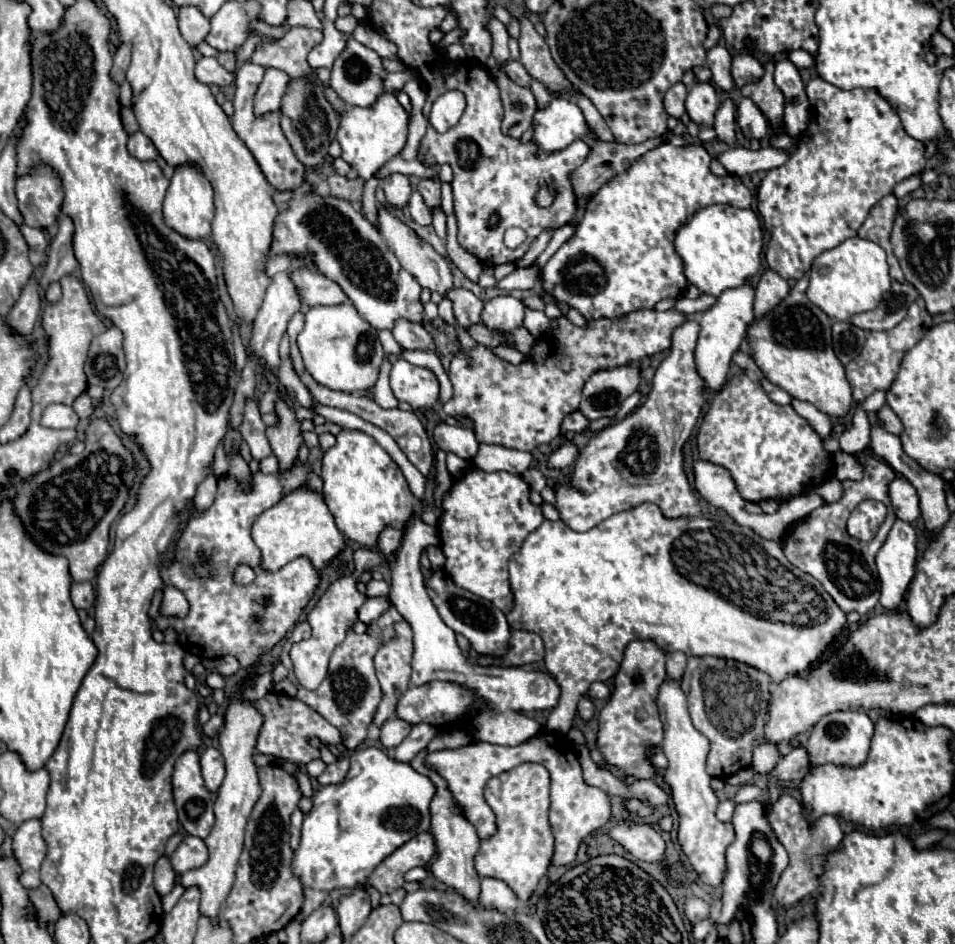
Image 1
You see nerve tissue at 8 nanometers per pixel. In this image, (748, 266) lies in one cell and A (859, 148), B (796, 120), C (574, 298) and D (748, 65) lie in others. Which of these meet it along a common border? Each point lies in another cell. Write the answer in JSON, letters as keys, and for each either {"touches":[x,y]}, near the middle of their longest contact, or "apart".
{"A":{"touches":[762,222]},"B":"apart","C":{"touches":[685,223]},"D":"apart"}

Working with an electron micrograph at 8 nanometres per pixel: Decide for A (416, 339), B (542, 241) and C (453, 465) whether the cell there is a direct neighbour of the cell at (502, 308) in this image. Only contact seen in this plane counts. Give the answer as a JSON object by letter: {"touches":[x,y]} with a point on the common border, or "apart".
{"A":"apart","B":"apart","C":"apart"}

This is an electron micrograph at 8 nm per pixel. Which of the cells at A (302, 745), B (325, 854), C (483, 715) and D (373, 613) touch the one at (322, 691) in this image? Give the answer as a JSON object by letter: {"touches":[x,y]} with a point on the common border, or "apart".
{"A":{"touches":[322,717]},"B":{"touches":[355,749]},"C":{"touches":[397,610]},"D":{"touches":[379,616]}}

